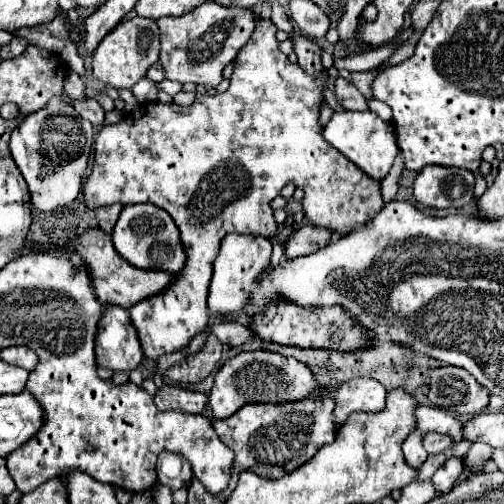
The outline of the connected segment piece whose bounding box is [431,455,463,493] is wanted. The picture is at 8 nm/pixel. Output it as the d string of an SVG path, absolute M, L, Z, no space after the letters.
M453 455L453 457L449 457L449 459L445 461L443 467L439 467L439 469L435 471L435 475L431 477L431 481L433 481L433 485L435 485L441 493L447 493L447 491L451 491L451 487L453 487L453 483L457 481L457 477L459 477L461 471L463 471L463 457Z

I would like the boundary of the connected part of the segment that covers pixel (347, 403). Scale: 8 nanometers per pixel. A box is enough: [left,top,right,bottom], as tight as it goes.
[335,379,387,425]

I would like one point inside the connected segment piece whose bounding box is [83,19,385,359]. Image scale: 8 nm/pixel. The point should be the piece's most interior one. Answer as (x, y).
(215, 166)

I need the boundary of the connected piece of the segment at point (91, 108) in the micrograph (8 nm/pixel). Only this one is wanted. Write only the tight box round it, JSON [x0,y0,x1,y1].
[71,99,105,127]

